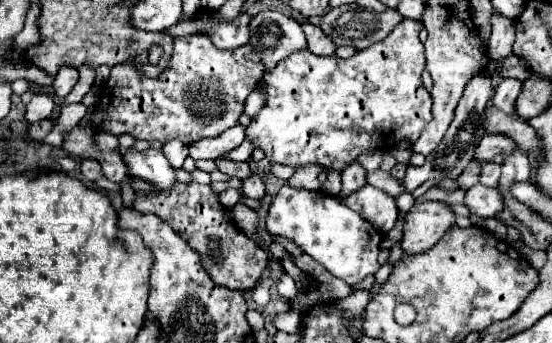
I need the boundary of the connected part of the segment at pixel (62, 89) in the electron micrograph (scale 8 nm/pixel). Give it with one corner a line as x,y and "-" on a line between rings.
69,66
61,68
59,74
55,76
55,82
53,82
55,94
57,96
67,96
71,92
71,88
77,84
77,78
79,78
79,74
77,74
75,68
69,68

